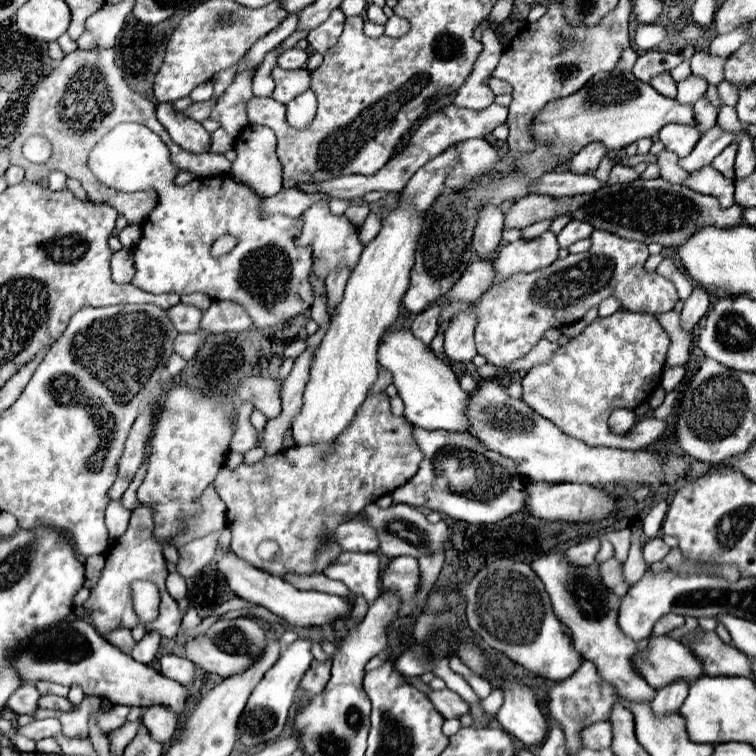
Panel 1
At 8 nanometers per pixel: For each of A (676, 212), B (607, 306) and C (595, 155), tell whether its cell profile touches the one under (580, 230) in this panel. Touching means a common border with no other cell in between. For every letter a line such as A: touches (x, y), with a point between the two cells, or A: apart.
A: touches (585, 221)
B: apart
C: apart

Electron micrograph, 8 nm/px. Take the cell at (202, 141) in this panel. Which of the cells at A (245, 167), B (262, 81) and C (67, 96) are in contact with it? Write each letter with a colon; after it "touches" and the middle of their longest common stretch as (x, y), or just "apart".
A: apart
B: apart
C: touches (171, 136)

